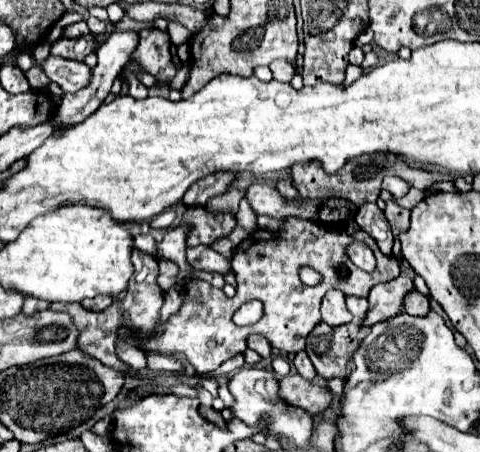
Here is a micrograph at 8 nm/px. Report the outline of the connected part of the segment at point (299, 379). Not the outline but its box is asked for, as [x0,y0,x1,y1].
[279,376,333,414]

